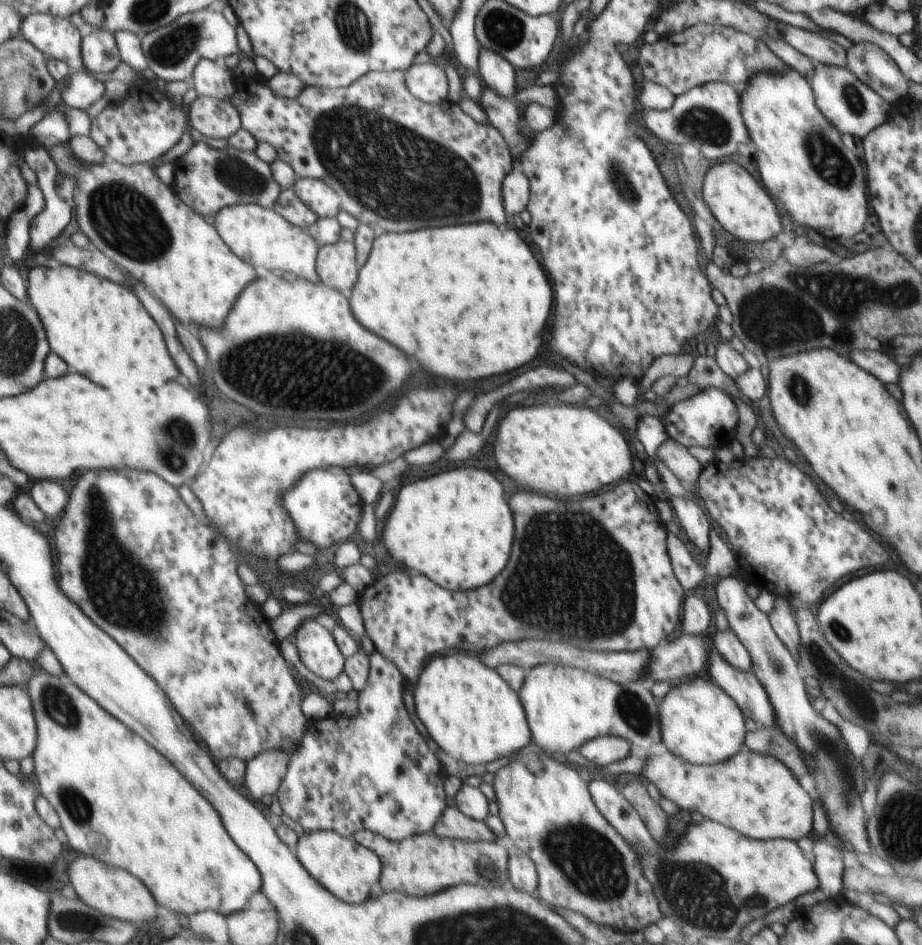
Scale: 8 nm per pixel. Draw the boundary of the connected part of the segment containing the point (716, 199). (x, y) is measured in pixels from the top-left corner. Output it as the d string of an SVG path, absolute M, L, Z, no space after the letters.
M732 159L709 168L703 178L701 192L705 204L720 226L740 240L763 243L783 232L775 199L768 196L768 191L762 188L746 169L734 164Z

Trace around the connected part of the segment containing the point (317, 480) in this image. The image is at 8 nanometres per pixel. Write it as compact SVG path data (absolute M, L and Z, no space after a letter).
M340 467L314 469L308 471L295 484L293 489L281 493L281 501L290 518L294 521L299 532L299 538L312 542L316 548L328 548L336 542L345 542L352 538L362 518L363 501L350 481L351 471Z

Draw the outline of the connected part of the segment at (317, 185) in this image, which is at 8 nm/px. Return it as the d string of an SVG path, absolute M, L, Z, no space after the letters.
M297 179L292 189L319 219L336 217L341 210L339 194L323 180Z

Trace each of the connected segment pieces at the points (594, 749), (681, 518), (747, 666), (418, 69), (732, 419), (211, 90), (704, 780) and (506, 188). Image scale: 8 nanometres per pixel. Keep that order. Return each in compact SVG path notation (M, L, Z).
M604 735L586 741L579 752L597 765L611 765L630 755L631 744L621 736Z
M672 497L669 502L673 506L676 522L682 526L688 540L696 546L697 550L708 554L710 548L709 532L712 528L699 504L695 500L691 501L680 497Z
M732 629L716 631L712 644L732 666L746 672L752 670L753 660Z
M435 63L413 64L405 71L405 83L422 102L438 105L449 98L445 70Z
M706 387L692 398L684 399L673 406L663 418L671 436L685 447L711 447L714 450L730 445L736 439L738 411L736 404L724 391Z
M210 59L198 62L192 76L192 87L198 97L212 97L218 100L232 100L236 92L234 75Z
M668 751L647 759L642 777L653 782L662 796L694 815L700 814L758 840L788 838L796 842L813 832L814 799L802 788L792 771L775 756L738 751L722 762L695 765Z
M514 166L503 180L501 193L503 207L510 221L513 216L526 210L530 196L529 180L520 166Z

